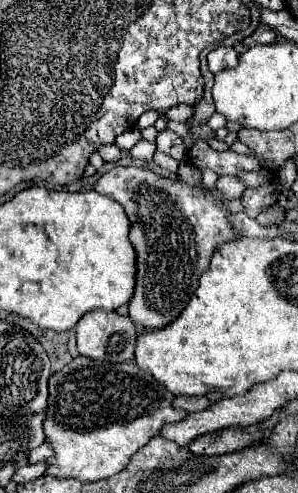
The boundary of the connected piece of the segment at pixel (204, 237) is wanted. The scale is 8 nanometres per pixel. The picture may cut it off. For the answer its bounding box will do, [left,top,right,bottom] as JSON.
[95,167,245,329]

